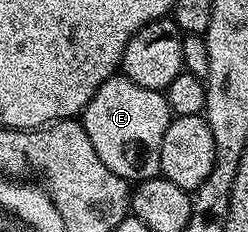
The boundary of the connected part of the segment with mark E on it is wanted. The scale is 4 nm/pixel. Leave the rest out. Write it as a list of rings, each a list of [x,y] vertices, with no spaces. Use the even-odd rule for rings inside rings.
[[[115,74],[108,77],[92,94],[92,102],[82,111],[80,122],[92,138],[92,147],[100,154],[100,162],[127,182],[155,179],[161,173],[160,146],[168,130],[172,113],[165,95],[144,86],[136,86],[127,76]]]

